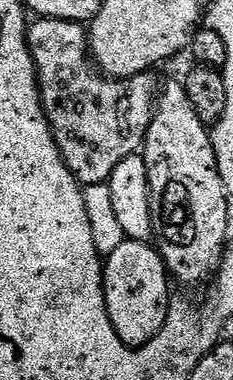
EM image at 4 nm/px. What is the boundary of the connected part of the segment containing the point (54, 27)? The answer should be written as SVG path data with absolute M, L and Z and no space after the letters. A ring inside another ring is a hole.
M33 18L28 24L28 48L36 66L44 116L48 118L52 136L56 138L56 144L70 173L84 187L107 183L111 173L124 159L130 159L143 148L154 110L154 92L158 87L155 74L145 73L129 79L101 77L90 62L88 33L82 23Z

